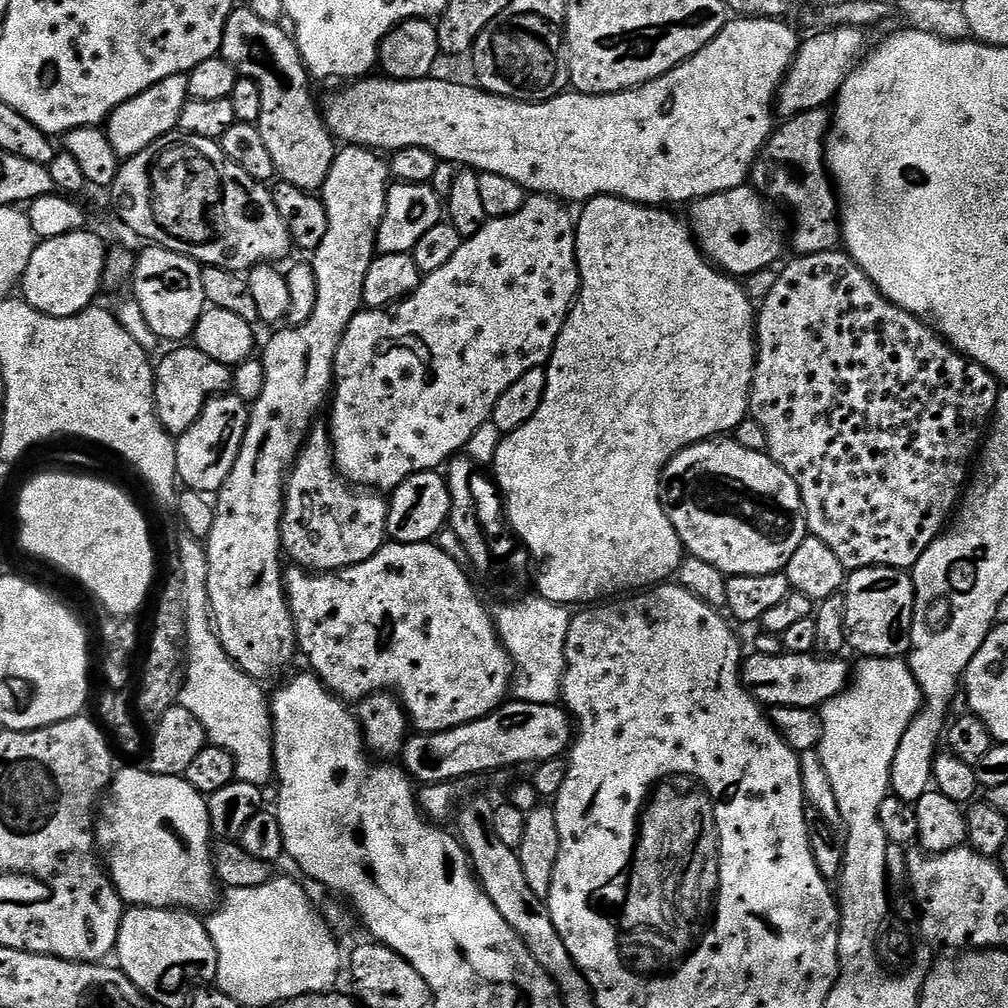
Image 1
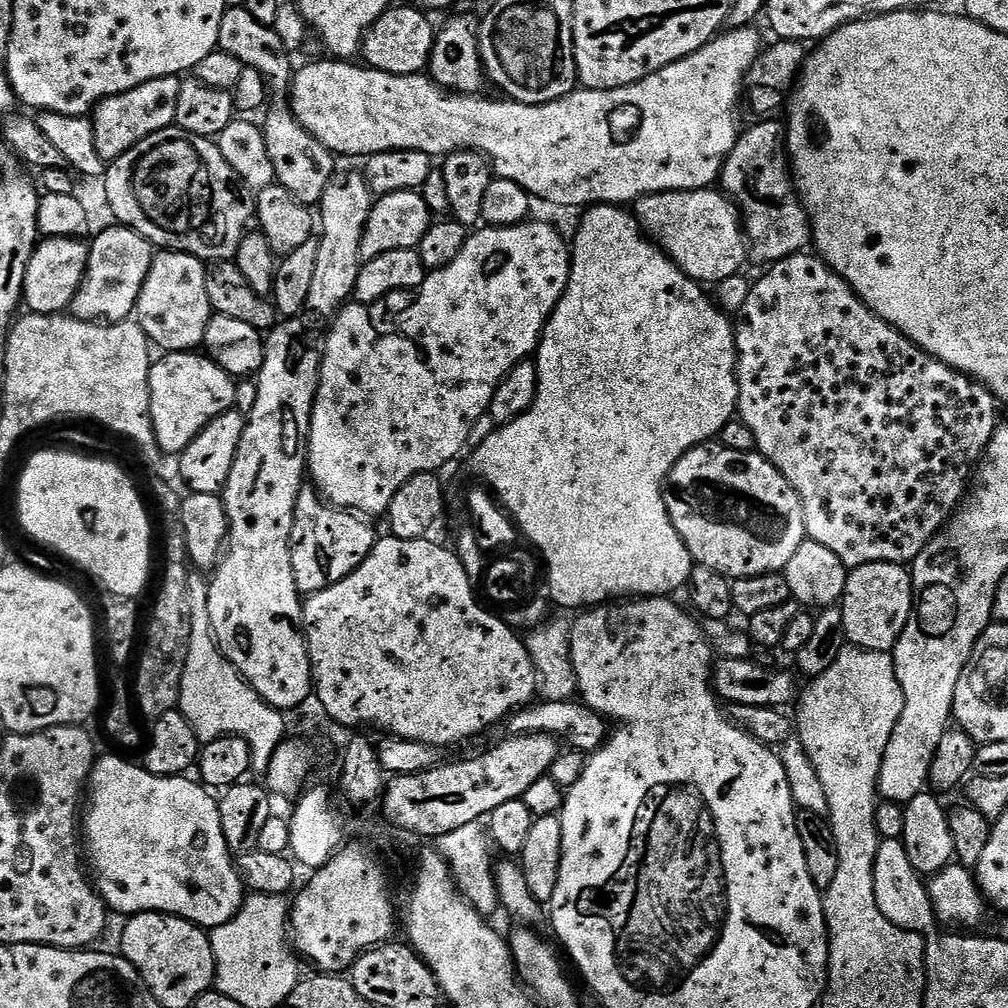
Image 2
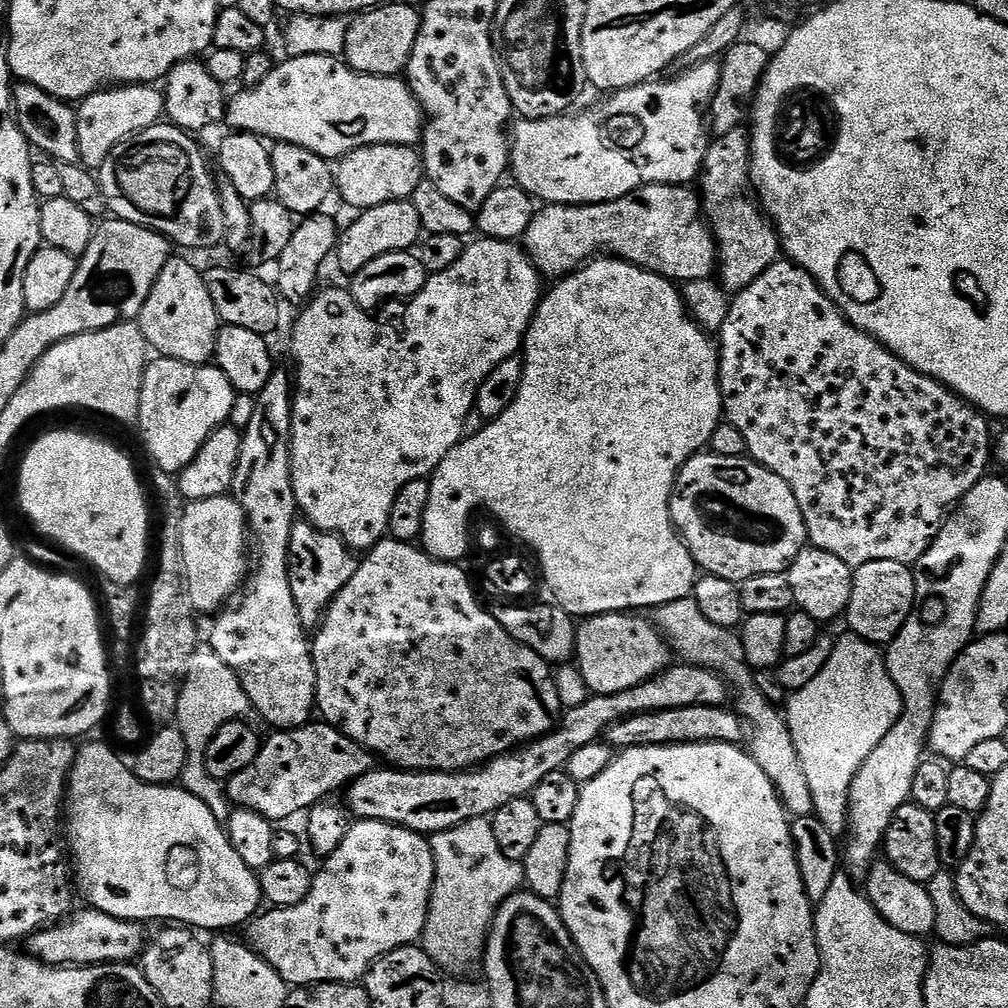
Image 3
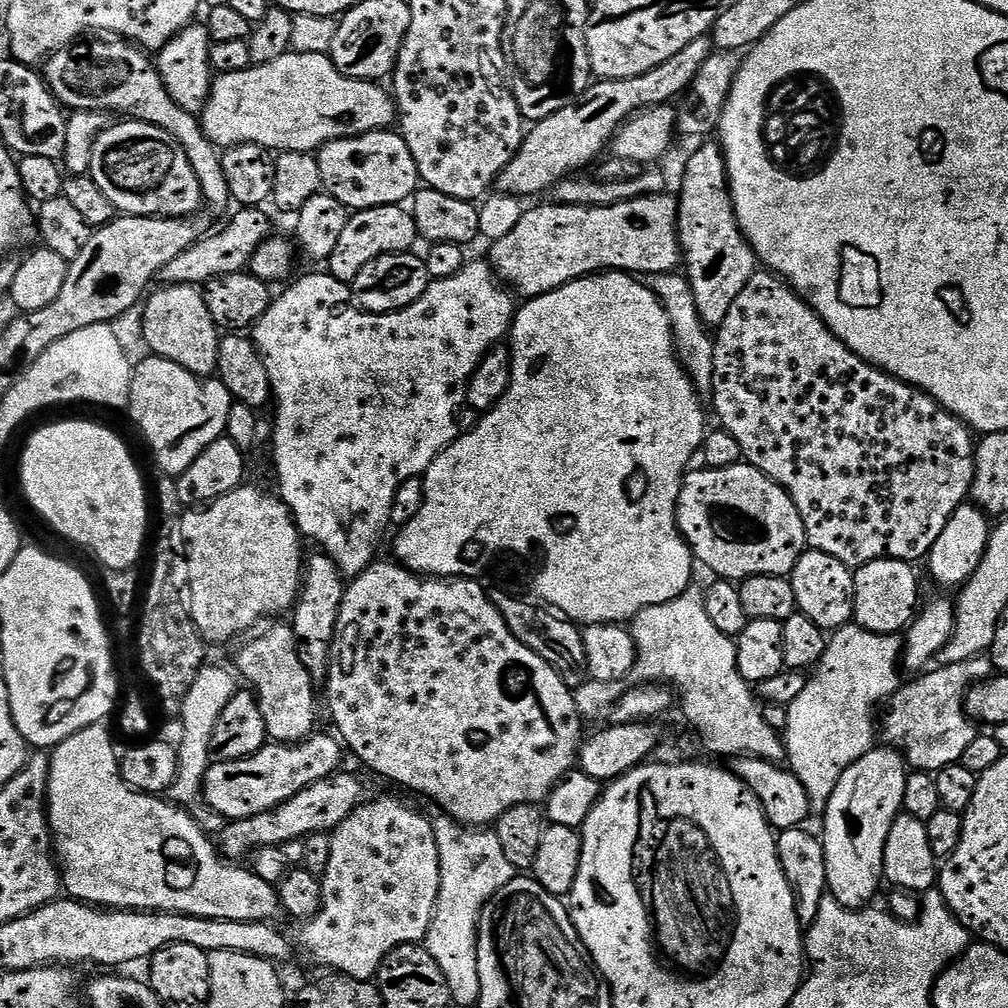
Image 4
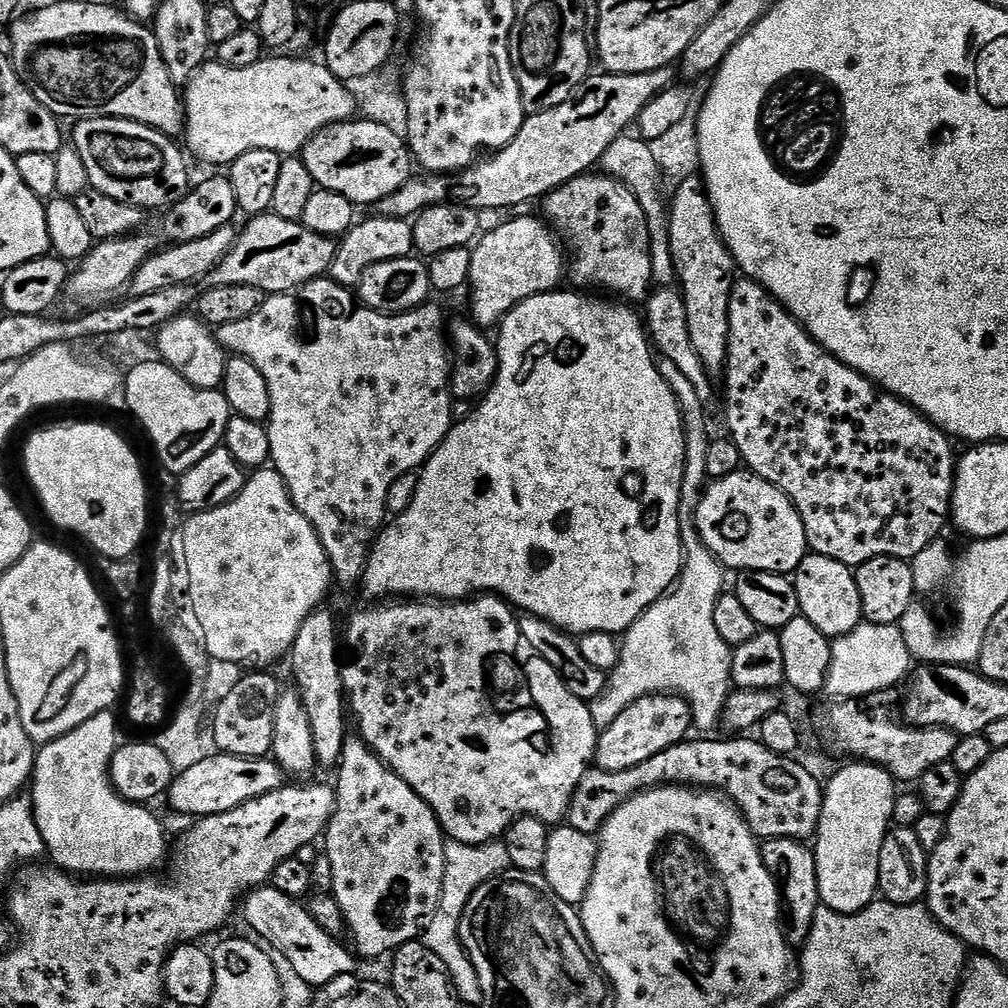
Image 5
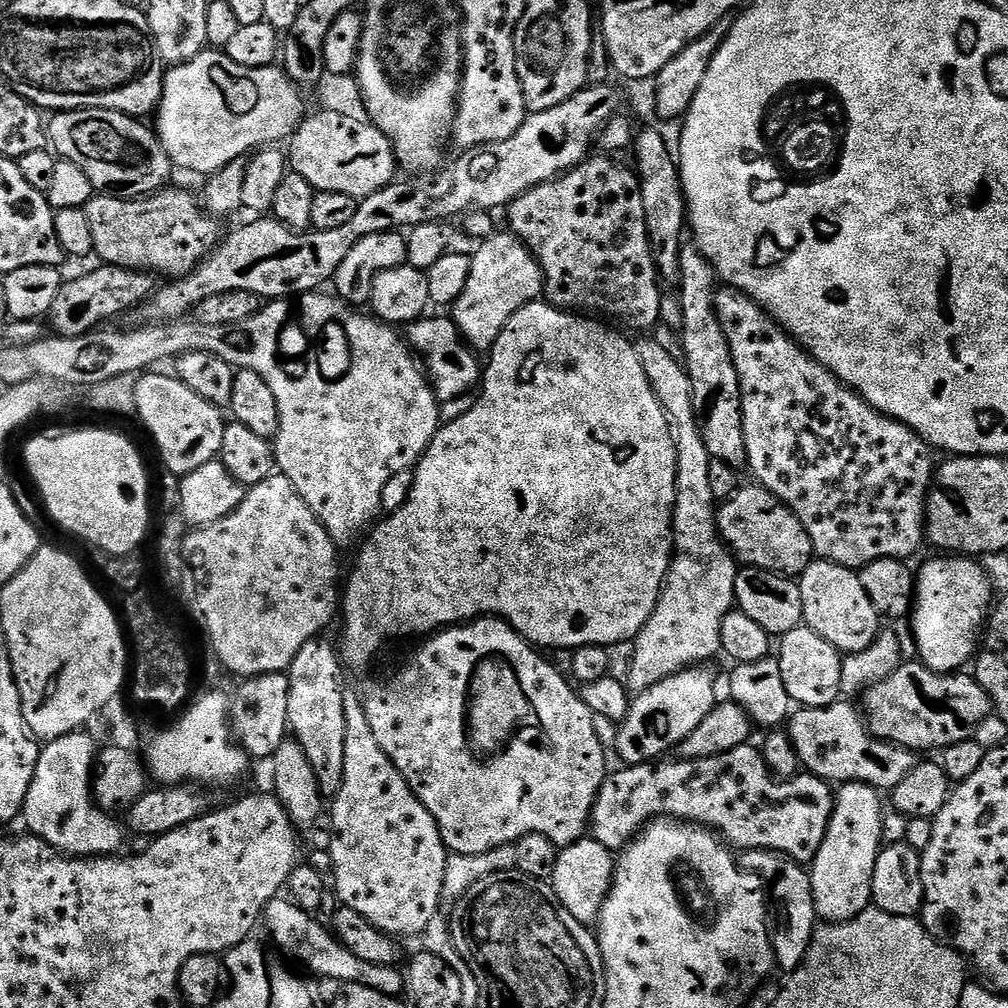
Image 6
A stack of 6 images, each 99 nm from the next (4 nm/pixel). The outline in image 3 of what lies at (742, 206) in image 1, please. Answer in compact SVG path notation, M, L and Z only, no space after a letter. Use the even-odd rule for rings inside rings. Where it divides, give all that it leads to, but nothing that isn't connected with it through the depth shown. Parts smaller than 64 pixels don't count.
M647 184L634 190L630 196L605 204L549 204L541 207L523 234L522 247L544 278L571 276L600 253L608 258L625 260L673 282L706 279L718 268L718 245L702 211L701 197L683 184Z

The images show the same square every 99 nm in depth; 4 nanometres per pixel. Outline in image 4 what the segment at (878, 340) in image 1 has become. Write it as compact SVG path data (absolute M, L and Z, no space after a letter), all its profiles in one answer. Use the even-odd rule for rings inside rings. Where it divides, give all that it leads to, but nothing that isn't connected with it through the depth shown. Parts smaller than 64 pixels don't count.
M758 270L753 274L750 282L746 282L746 290L742 290L742 294L738 294L738 299L734 301L734 306L730 306L726 322L722 322L715 329L714 339L714 380L710 404L716 407L716 416L720 419L719 427L734 434L741 457L747 463L762 470L762 474L766 474L790 494L804 523L807 547L814 552L830 554L830 558L838 558L838 562L853 570L875 560L923 561L934 542L938 542L938 534L946 530L946 522L950 522L960 505L969 499L976 473L976 444L972 429L945 410L933 396L926 394L921 388L895 380L890 373L858 358L858 354L851 352L826 326L826 322L822 322L822 318L804 297L798 295L788 285L787 280L781 280L774 272Z

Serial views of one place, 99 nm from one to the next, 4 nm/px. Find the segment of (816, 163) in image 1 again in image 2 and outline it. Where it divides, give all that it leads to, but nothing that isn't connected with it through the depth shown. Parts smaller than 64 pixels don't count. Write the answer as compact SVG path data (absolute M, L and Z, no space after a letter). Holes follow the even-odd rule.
M764 118L756 122L753 128L745 127L734 142L734 150L730 150L718 181L719 191L740 210L751 263L763 266L771 266L782 258L798 255L812 241L808 212L800 203L790 179L790 164L782 143L786 128L778 121L776 118Z

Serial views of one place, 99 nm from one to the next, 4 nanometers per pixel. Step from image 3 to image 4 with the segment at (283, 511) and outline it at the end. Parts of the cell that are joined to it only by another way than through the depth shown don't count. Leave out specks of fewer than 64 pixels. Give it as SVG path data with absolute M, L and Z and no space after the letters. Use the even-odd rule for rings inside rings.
M284 622L273 623L276 625L269 632L264 632L257 640L241 646L240 653L236 656L235 671L248 679L247 687L255 695L262 710L262 718L266 718L269 741L278 744L301 744L317 731L318 688L306 666L302 666L296 635L287 623L280 623Z

